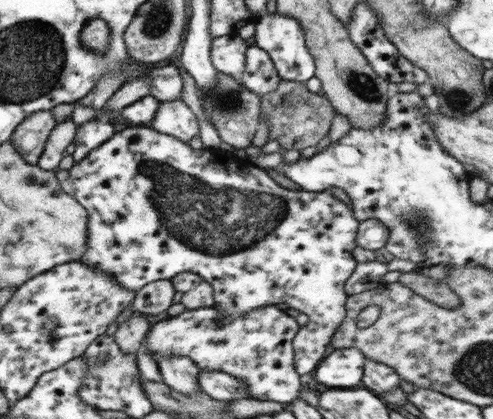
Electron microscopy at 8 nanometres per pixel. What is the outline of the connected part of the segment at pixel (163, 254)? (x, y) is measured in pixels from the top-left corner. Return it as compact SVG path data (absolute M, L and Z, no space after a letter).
M138 125L136 127L125 128L110 137L108 141L90 151L84 159L74 163L70 169L70 177L74 182L74 197L77 201L89 211L89 245L86 253L78 259L82 264L96 266L101 271L105 271L107 275L113 277L113 281L117 281L119 285L138 292L145 288L147 284L153 284L154 281L170 280L182 272L193 272L198 275L203 282L207 282L213 287L214 307L222 316L230 316L232 314L244 314L252 309L261 308L262 306L286 303L288 307L297 309L300 313L308 315L308 323L299 327L298 333L292 340L292 348L294 352L294 365L296 371L302 375L315 371L320 360L325 358L332 348L330 346L330 338L334 336L334 332L338 326L342 324L344 316L346 316L346 300L345 292L346 281L353 275L358 262L354 259L353 251L357 247L356 233L358 231L360 220L356 219L353 211L348 208L346 203L342 203L329 191L325 192L308 192L304 190L288 190L276 184L268 175L268 173L254 167L246 160L246 175L244 173L230 173L226 169L226 165L216 159L210 151L206 149L194 150L188 143L179 141L170 134L158 133L158 130L148 125Z

